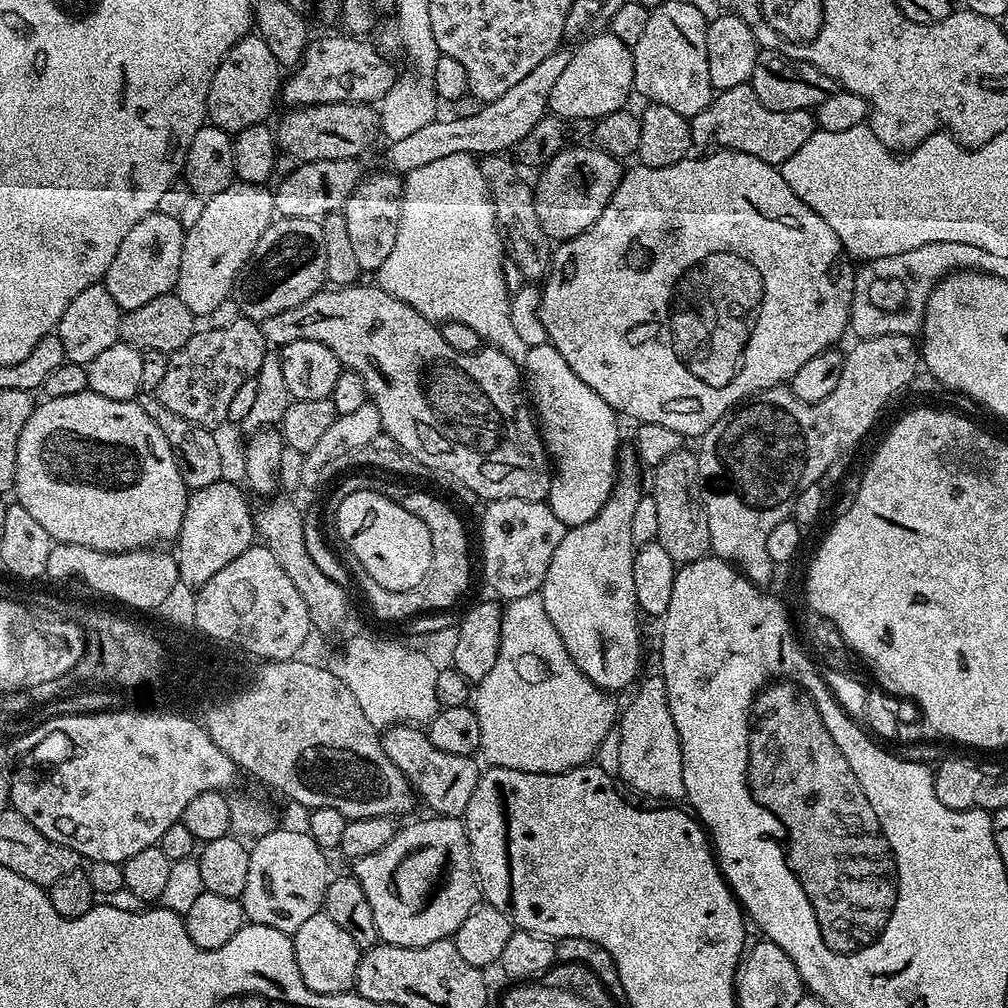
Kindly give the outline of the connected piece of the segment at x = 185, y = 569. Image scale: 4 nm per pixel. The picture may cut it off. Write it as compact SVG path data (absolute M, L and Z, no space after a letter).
M222 478L210 486L195 489L189 495L186 514L182 518L178 537L180 549L174 552L180 584L189 584L192 590L199 590L203 584L210 582L210 578L214 578L214 574L218 574L218 570L230 566L238 554L253 547L257 536L254 508L248 505L238 485Z

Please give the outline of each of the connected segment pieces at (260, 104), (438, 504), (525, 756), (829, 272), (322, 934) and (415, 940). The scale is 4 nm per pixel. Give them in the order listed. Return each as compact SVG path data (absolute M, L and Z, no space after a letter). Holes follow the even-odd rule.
M259 34L240 39L222 58L210 82L207 119L215 127L229 134L246 130L246 126L263 124L282 92L282 65L270 54L270 46ZM281 72L281 76L280 76Z
M408 492L402 496L402 503L406 510L410 510L410 514L422 518L422 522L426 522L426 530L430 530L430 570L426 578L418 582L418 586L405 592L386 590L367 578L361 579L360 588L378 619L408 622L423 613L451 609L451 604L458 603L460 595L467 590L468 583L472 580L472 560L468 557L468 532L464 529L464 520L446 501L439 500L428 492Z
M543 595L507 601L494 670L479 681L474 692L478 726L482 726L480 752L493 768L513 768L523 772L565 772L580 768L595 757L603 739L618 724L618 704L605 689L587 680L566 650L554 622L546 614Z
M716 150L705 156L708 156L705 160L685 158L674 166L635 166L629 172L627 169L598 222L594 222L594 226L590 226L582 235L555 245L555 259L572 260L572 269L565 284L560 284L556 270L549 271L543 281L544 293L538 303L538 315L547 343L556 347L558 354L566 358L570 370L574 370L574 374L578 374L578 378L582 378L582 382L594 390L594 394L603 398L617 413L625 412L633 416L633 421L670 426L670 430L679 432L684 438L703 437L704 433L713 431L737 405L747 401L751 392L764 392L775 384L787 385L792 376L798 374L806 362L810 362L810 358L839 345L836 343L840 335L850 328L852 291L856 281L853 261L845 255L838 234L834 234L834 230L830 230L830 226L826 226L826 222L822 222L822 218L814 214L810 206L797 198L779 167L741 152Z
M321 910L315 912L298 930L291 933L294 954L298 962L298 970L302 974L302 982L310 986L318 994L338 994L339 992L351 992L356 986L356 975L358 974L358 962L362 955L359 944L330 918L328 913Z
M433 815L432 820L420 820L399 829L382 850L366 854L351 865L351 875L366 890L370 910L374 910L374 926L377 937L385 944L417 948L430 946L430 942L455 937L456 932L466 922L466 918L481 903L482 889L478 883L476 869L472 863L472 851L468 845L468 835L463 819L455 816Z

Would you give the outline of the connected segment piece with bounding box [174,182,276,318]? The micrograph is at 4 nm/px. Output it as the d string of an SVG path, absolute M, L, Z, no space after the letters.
M234 182L222 194L205 199L198 222L185 231L182 266L174 289L193 316L208 318L216 306L232 296L238 274L258 246L258 238L272 225L275 210L272 192L259 184Z

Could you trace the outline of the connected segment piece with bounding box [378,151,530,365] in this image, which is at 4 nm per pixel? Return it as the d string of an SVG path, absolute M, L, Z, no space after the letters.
M461 151L458 154L450 154L446 158L438 158L438 162L430 162L426 166L418 166L418 170L407 173L402 184L400 197L400 221L398 222L398 238L394 238L394 250L391 251L387 266L379 269L378 287L383 292L388 292L394 298L406 302L414 310L418 310L433 322L451 322L470 326L480 335L481 341L487 342L493 348L499 348L506 353L514 363L523 365L529 345L518 338L516 328L512 324L513 313L508 312L508 284L504 281L504 264L506 265L506 244L502 239L500 225L496 223L496 207L492 201L492 195L488 192L486 178L482 178L482 170L475 155Z

